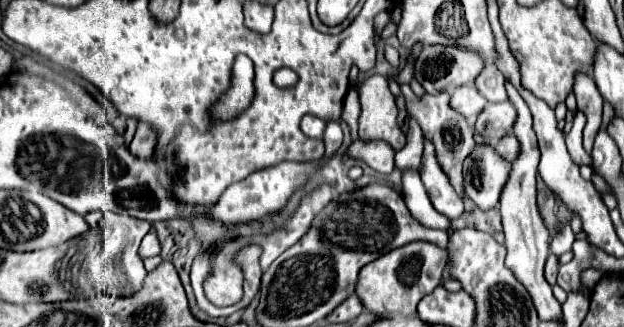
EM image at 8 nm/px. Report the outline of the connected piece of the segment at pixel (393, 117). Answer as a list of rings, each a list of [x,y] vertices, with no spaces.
[[[381,75],[367,77],[361,85],[357,83],[361,99],[361,119],[359,119],[359,139],[361,141],[385,141],[395,151],[405,147],[405,135],[397,127],[397,105],[389,91],[387,79]]]

